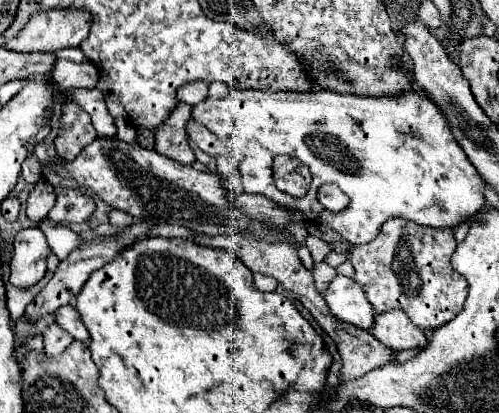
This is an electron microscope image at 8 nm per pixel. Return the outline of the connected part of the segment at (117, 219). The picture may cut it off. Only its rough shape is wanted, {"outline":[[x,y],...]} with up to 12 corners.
{"outline":[[108,213],[108,223],[116,227],[128,227],[134,219],[128,213]]}

